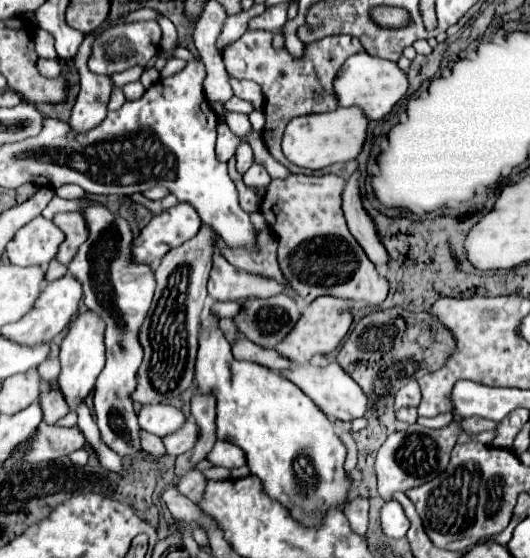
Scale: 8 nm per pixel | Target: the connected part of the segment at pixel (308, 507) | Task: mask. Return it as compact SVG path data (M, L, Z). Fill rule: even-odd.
M204 313L202 317L200 349L196 359L196 385L202 393L212 391L216 397L216 437L244 449L248 469L252 475L262 479L264 491L286 505L294 517L300 515L298 519L304 525L314 525L320 521L318 515L312 515L314 511L324 513L332 505L342 507L346 503L346 493L350 487L350 477L344 471L346 447L334 433L328 417L310 401L310 397L306 397L306 393L302 393L292 381L286 381L286 377L280 373L254 361L234 359L230 345L218 329L216 317L212 313Z

